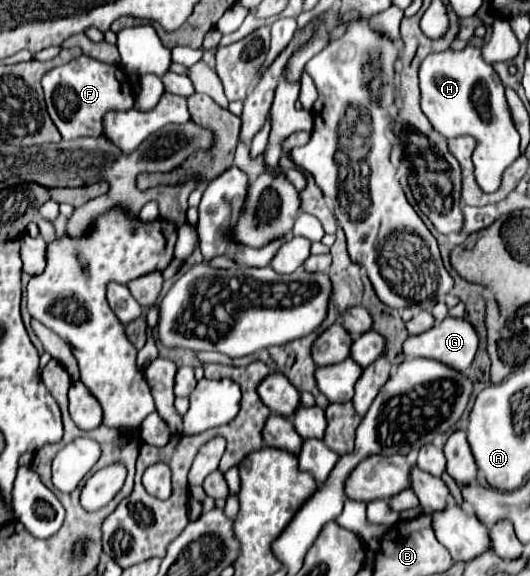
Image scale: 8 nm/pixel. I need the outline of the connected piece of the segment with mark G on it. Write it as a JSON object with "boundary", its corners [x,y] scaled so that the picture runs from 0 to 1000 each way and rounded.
{"boundary":[[[843,550],[798,582],[768,585],[760,595],[760,616],[821,623],[851,634],[851,641],[866,641],[866,648],[877,648],[896,620],[900,595],[900,578],[889,561]]]}

